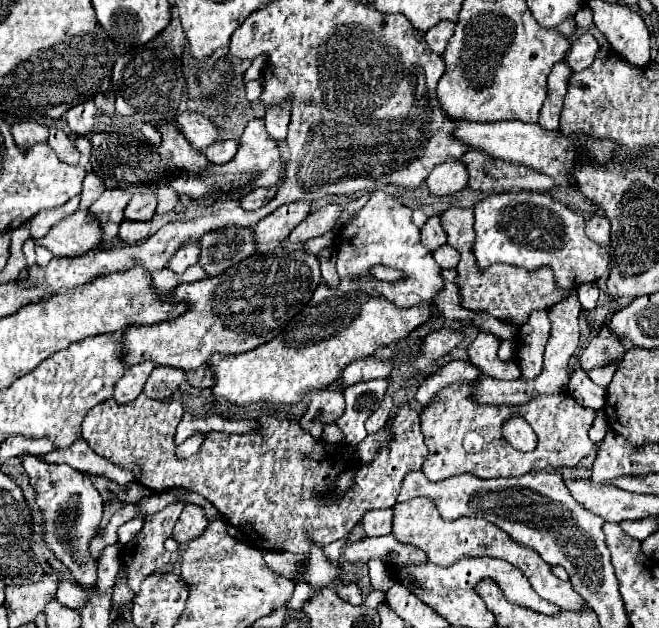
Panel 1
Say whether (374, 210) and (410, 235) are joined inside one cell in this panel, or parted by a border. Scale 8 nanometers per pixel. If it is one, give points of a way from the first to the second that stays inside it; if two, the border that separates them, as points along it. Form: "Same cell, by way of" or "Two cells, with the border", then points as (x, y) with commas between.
Same cell, by way of (399, 231)

